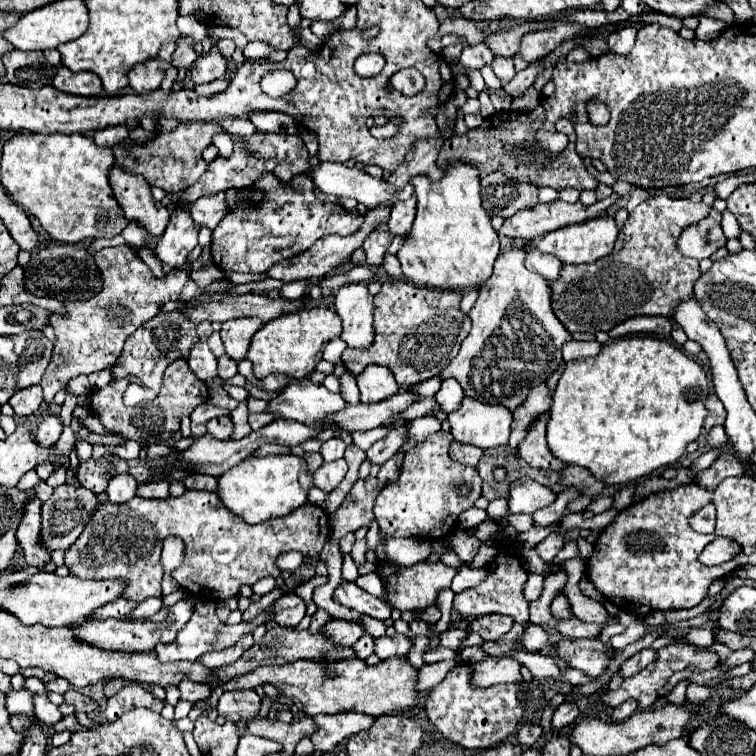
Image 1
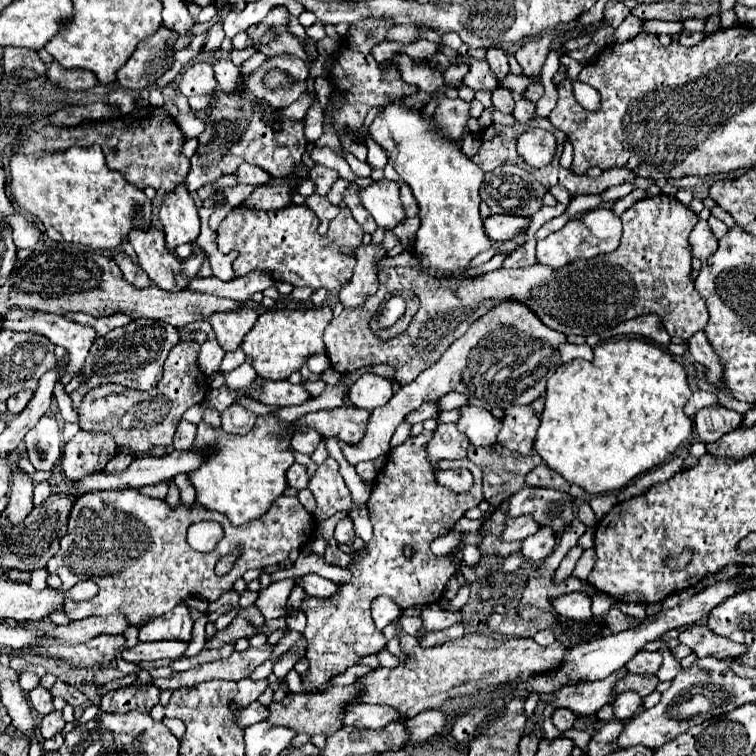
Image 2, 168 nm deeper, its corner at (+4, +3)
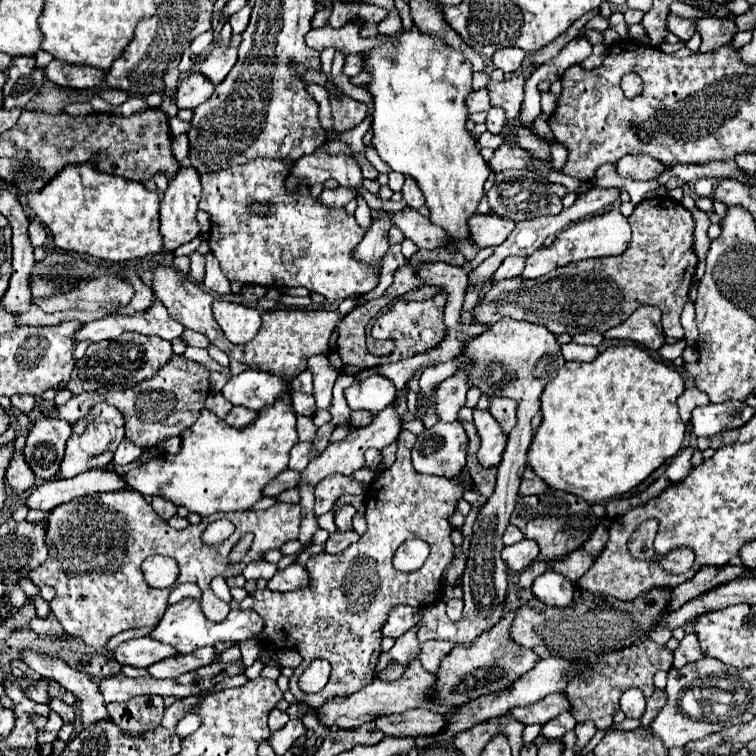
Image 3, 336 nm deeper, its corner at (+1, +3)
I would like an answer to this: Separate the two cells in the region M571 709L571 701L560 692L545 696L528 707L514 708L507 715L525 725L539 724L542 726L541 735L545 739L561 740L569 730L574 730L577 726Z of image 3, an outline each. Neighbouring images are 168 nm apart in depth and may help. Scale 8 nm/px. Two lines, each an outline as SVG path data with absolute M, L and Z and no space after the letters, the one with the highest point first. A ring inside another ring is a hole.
M560 692L545 696L544 699L536 702L536 704L530 704L528 707L514 708L507 715L525 725L539 724L542 726L562 712L568 712L571 709L571 701Z
M571 711L562 712L556 718L552 718L542 725L541 735L548 740L561 740L569 730L574 730L576 726L577 721L572 716Z

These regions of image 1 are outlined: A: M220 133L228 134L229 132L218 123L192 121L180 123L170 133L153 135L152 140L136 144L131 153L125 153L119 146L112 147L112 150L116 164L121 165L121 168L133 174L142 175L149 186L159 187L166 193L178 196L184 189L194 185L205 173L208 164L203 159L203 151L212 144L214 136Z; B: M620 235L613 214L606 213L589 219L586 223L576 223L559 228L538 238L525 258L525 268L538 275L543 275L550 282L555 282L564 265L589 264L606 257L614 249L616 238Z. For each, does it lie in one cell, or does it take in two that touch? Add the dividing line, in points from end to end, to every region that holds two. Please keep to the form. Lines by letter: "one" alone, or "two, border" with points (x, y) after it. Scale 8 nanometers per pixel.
A: one
B: two, border (532, 248), (554, 254), (564, 264)

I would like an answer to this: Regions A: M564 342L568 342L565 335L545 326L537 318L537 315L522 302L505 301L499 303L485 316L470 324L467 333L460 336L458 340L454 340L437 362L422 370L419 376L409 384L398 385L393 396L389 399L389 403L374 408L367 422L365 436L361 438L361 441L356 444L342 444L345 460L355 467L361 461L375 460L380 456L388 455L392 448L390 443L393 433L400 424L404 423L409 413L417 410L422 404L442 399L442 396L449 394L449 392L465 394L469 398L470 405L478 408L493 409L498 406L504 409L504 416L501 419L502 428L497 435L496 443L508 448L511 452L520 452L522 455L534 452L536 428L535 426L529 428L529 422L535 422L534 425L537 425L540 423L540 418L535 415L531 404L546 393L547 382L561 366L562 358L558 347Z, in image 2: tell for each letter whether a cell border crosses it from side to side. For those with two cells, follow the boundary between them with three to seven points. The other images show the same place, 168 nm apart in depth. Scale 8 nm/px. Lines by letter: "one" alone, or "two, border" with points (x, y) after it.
A: two, border (530, 405), (512, 404), (503, 408)

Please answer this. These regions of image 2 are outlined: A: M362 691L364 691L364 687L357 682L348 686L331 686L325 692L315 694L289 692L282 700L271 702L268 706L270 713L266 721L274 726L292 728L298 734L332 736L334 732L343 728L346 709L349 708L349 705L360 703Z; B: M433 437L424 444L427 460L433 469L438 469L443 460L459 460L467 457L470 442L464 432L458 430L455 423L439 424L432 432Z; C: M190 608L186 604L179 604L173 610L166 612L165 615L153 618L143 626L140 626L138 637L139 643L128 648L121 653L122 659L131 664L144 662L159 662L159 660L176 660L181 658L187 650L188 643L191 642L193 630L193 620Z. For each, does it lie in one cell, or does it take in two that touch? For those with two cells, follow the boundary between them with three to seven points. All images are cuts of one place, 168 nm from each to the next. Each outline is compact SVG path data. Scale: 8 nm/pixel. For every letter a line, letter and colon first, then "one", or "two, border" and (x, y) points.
A: one
B: one
C: two, border (139, 642), (176, 639), (187, 643)

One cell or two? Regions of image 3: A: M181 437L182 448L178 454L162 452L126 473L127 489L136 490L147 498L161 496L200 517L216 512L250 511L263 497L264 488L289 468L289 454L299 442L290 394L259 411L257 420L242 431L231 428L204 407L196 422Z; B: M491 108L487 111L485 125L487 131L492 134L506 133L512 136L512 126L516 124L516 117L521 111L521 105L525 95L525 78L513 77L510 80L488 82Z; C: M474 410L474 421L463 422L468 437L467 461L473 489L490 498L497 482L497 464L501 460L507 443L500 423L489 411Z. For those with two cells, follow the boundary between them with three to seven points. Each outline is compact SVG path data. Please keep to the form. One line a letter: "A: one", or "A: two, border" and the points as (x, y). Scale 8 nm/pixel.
A: one
B: two, border (491, 106), (499, 105), (505, 111), (505, 122), (507, 125), (504, 128), (505, 132)
C: two, border (473, 422), (479, 441), (476, 452), (477, 459), (484, 465), (496, 466)

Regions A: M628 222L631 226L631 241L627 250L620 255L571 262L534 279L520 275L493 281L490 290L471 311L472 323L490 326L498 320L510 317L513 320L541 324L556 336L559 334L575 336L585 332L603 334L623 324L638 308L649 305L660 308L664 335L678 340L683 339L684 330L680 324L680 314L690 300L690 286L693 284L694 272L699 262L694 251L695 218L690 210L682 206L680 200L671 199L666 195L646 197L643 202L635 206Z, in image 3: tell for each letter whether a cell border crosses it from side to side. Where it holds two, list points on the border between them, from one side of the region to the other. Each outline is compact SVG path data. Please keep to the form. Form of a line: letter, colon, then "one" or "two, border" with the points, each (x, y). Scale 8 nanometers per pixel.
A: one

